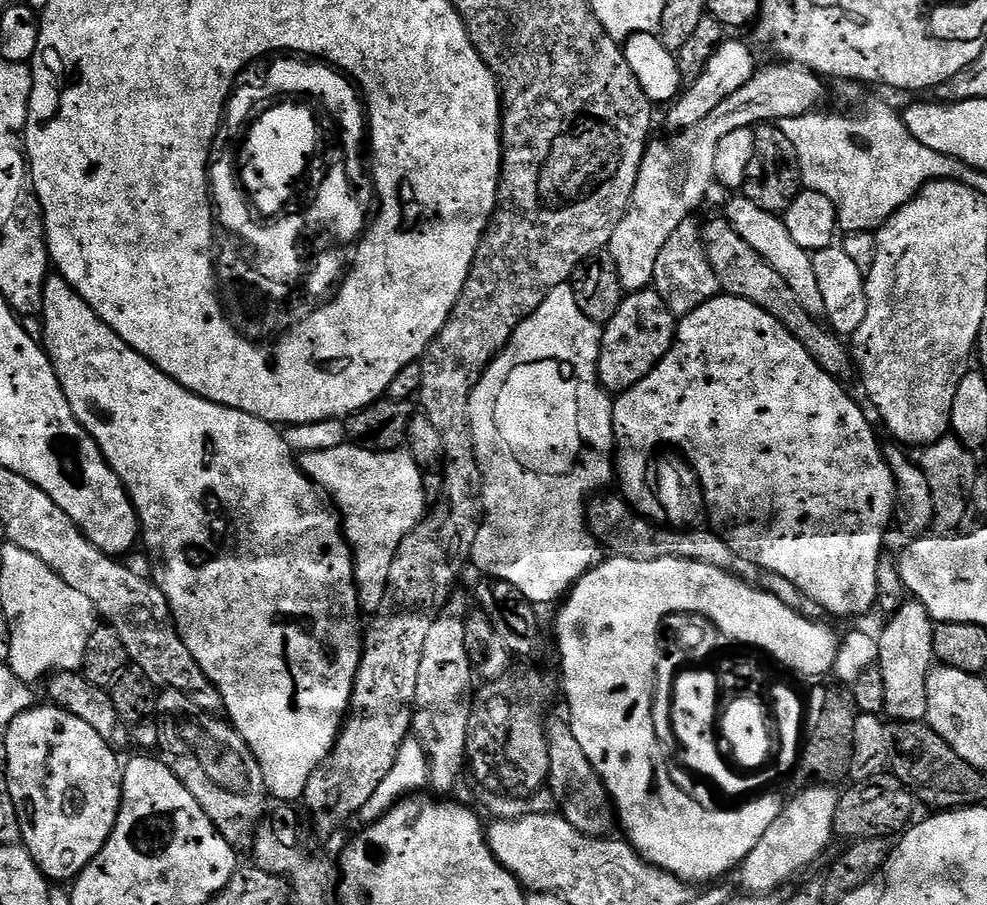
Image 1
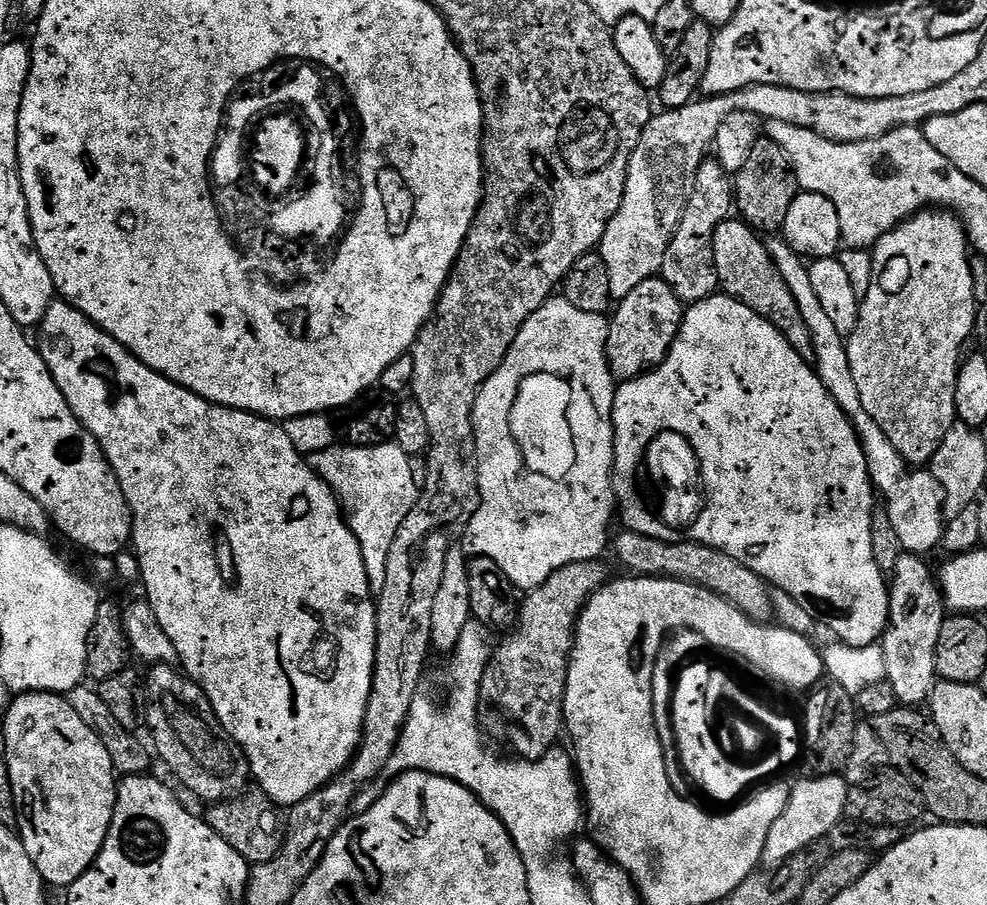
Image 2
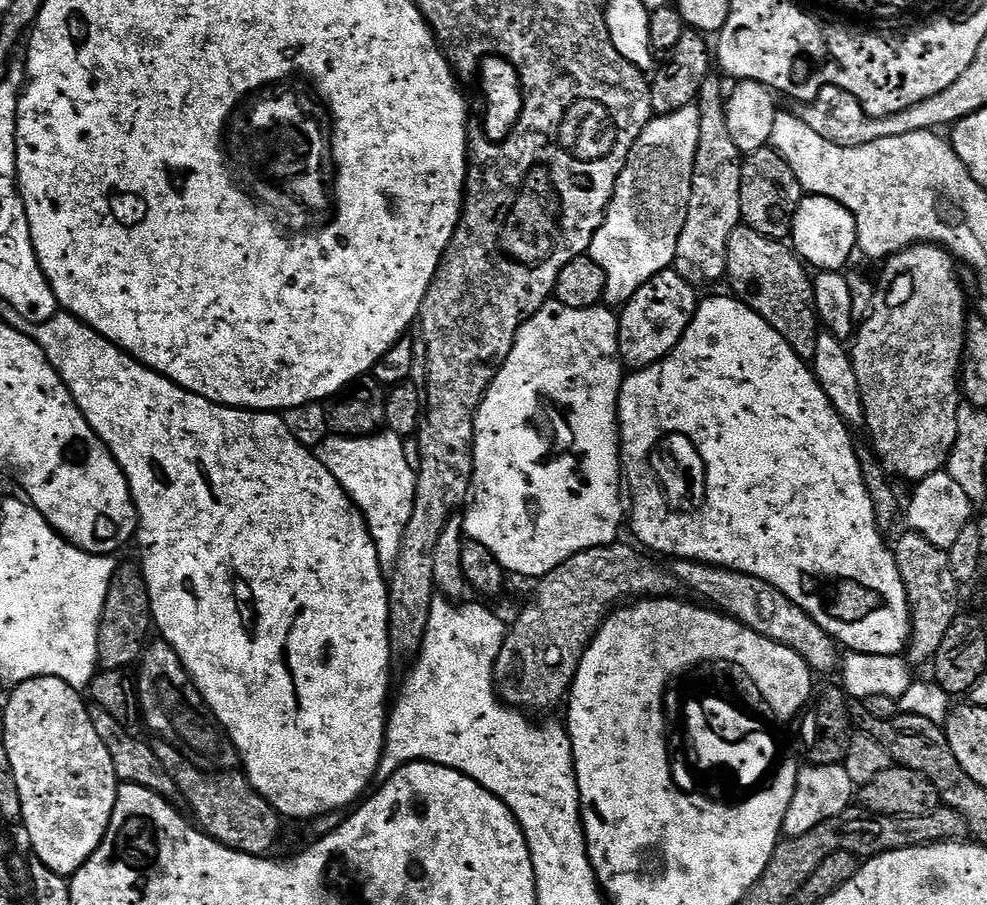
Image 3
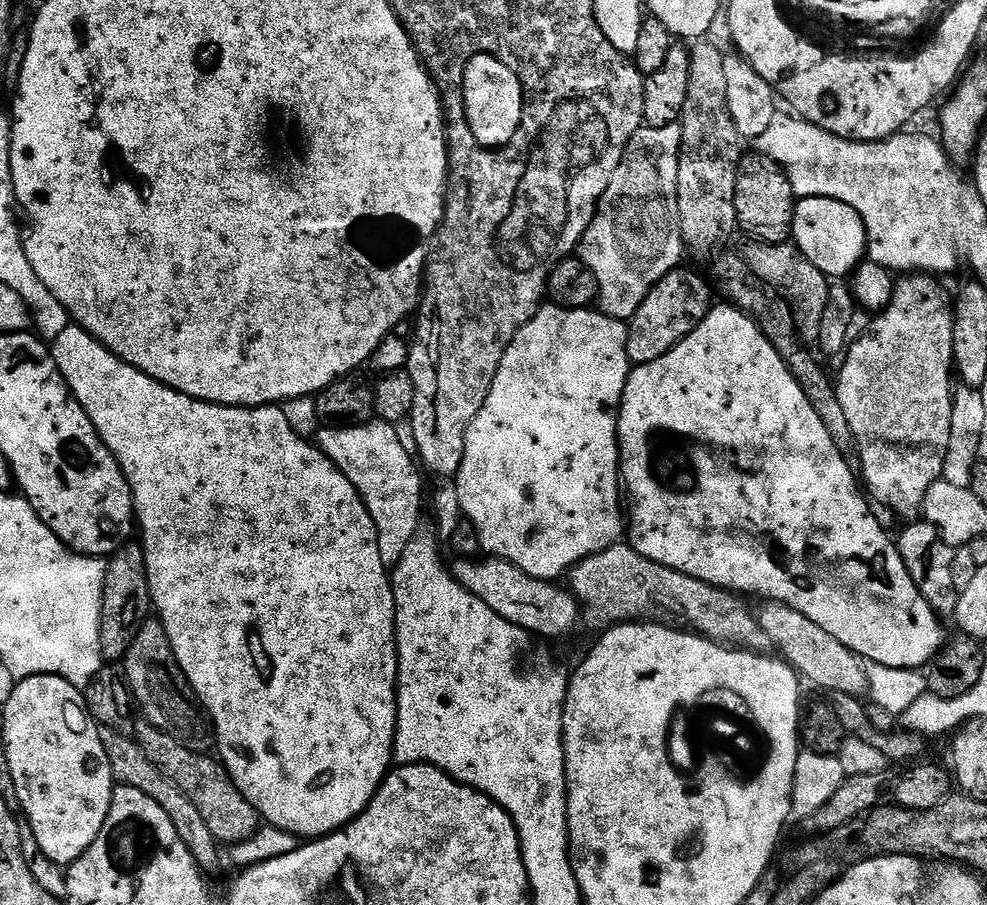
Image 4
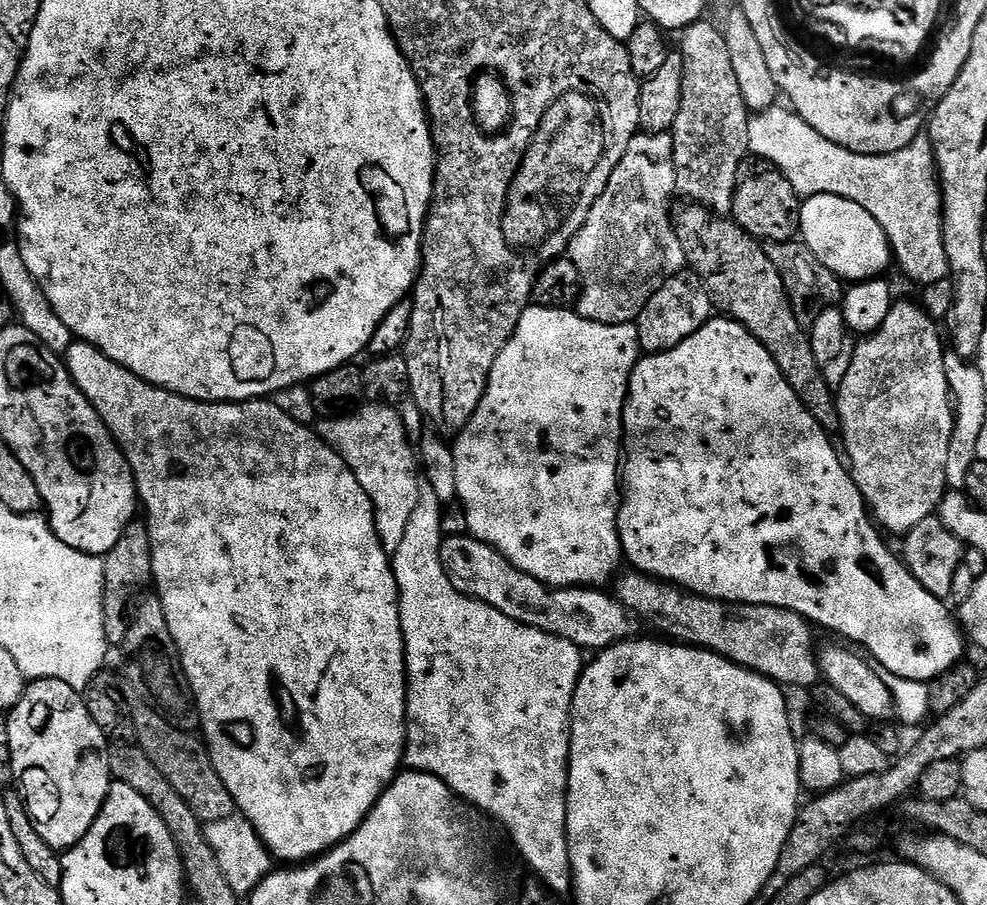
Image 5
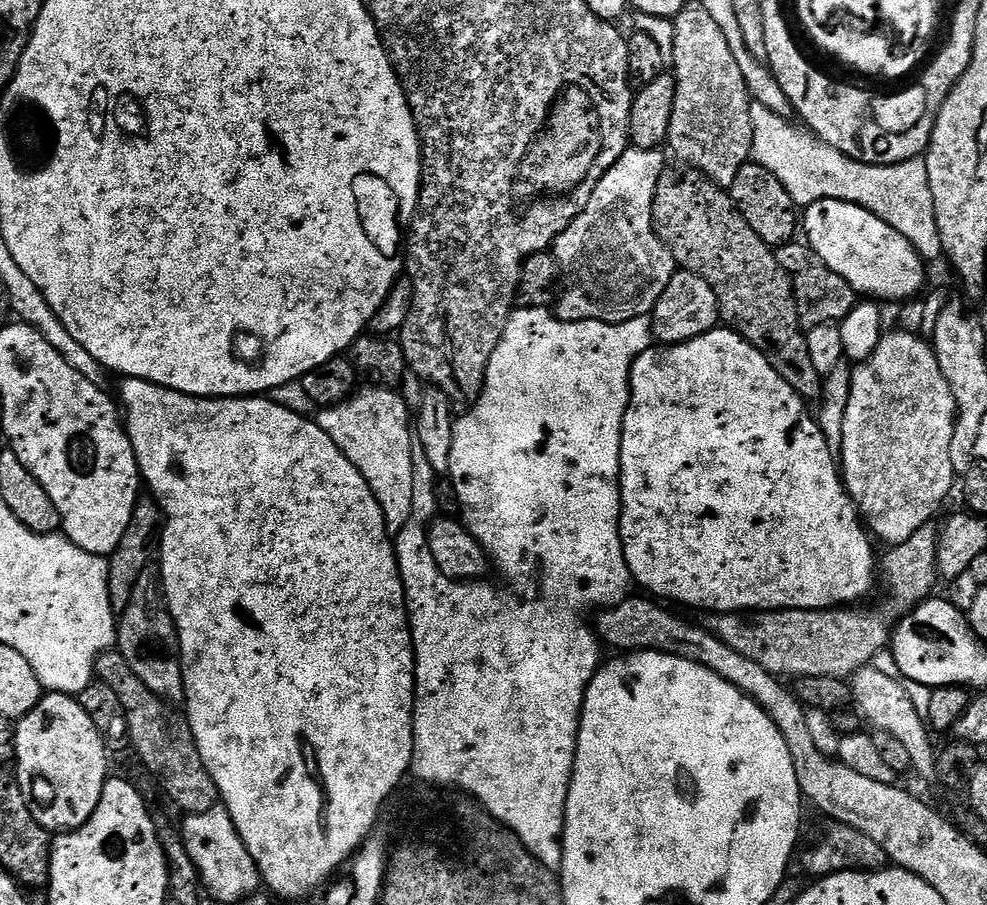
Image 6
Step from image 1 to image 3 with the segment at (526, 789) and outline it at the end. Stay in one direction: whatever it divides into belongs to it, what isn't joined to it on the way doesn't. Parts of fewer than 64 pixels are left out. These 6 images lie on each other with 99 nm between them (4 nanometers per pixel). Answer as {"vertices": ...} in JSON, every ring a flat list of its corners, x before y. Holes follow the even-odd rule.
{"vertices":[[617,542,582,550,574,554,574,558,566,558,562,566,539,577,537,584,540,585,536,588,536,597,521,610,520,617,507,629,504,645,496,659,496,673,492,675,496,695,507,707,533,714,532,712,544,712,547,708,554,707,560,699,561,703,569,695,589,642,600,629,600,625,608,619,610,610,615,609,621,602,632,602,637,598,668,598,675,593,672,591,677,591,676,579,671,574,665,569,663,572,658,565,651,564,643,551,629,544]]}

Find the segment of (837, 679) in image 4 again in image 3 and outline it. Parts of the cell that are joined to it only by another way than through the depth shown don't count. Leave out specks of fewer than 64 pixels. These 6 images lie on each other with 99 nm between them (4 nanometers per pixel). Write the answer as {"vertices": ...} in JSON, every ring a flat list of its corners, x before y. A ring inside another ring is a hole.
{"vertices":[[697,560,671,561,670,574,676,579,681,589,689,588,700,596,705,596,713,609,719,610,744,624,750,630,794,650,807,662,813,673,828,672,837,667,838,645,831,636,806,615,786,594,782,594,774,586,762,582,762,578,754,578,741,572,731,572,729,568,716,568,712,564,703,564]]}

